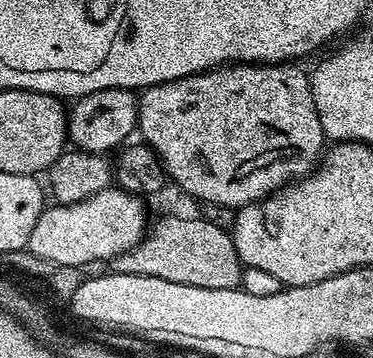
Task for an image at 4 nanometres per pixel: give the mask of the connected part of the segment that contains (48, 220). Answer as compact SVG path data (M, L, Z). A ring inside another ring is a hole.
M112 186L93 194L93 198L85 198L76 204L55 204L44 207L43 213L37 218L37 226L33 226L33 234L29 234L26 249L37 258L45 258L49 262L57 262L61 266L83 268L87 264L95 264L98 260L110 262L115 256L133 250L143 241L149 227L147 208L140 197L129 194L125 189Z

